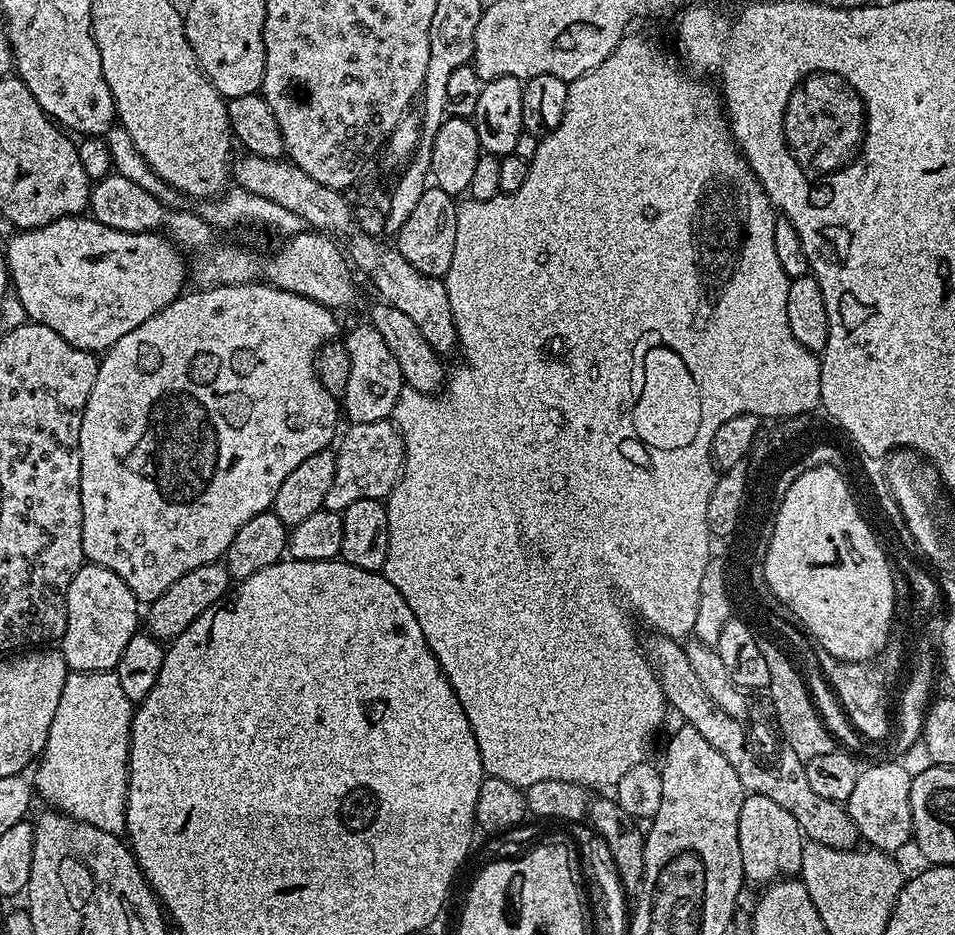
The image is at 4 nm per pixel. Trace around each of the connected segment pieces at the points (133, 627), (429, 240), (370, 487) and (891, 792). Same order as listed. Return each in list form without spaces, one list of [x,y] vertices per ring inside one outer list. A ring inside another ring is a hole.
[[[85,562],[66,590],[66,630],[58,651],[73,672],[110,672],[141,624],[142,608],[130,586],[114,570]]]
[[[435,186],[425,187],[422,198],[418,198],[418,206],[414,211],[399,221],[400,233],[396,236],[396,251],[418,270],[427,276],[448,275],[450,262],[454,258],[454,238],[456,237],[457,201],[446,190]]]
[[[391,419],[352,424],[349,429],[345,436],[343,433],[339,437],[340,448],[335,449],[334,486],[330,486],[324,503],[329,512],[343,513],[350,502],[359,500],[383,501],[400,481],[404,470],[404,443]]]
[[[872,764],[860,773],[854,794],[846,807],[854,826],[860,831],[861,841],[875,851],[896,854],[899,848],[909,847],[912,840],[910,786],[913,773],[900,764]]]

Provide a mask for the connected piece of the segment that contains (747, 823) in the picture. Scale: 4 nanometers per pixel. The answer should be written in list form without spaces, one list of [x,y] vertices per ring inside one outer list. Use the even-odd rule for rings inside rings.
[[[762,794],[745,795],[742,814],[738,814],[738,846],[742,850],[745,881],[767,886],[781,878],[792,878],[802,866],[802,850],[806,837],[790,810],[782,810],[778,802]]]

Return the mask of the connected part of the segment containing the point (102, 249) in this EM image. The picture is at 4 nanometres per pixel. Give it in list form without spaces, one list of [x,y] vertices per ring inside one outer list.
[[[81,214],[55,220],[41,228],[20,230],[15,234],[17,236],[9,242],[8,249],[6,249],[8,275],[10,277],[11,287],[14,289],[15,299],[16,296],[20,299],[20,304],[24,307],[25,314],[28,315],[25,317],[37,324],[50,326],[50,330],[54,330],[54,334],[62,334],[62,338],[66,338],[66,342],[70,342],[70,346],[78,346],[82,350],[93,354],[107,352],[108,349],[114,346],[114,342],[118,342],[118,338],[122,338],[122,334],[130,334],[130,330],[134,330],[134,326],[142,326],[142,322],[146,322],[146,318],[154,318],[154,314],[158,314],[158,310],[170,306],[170,302],[177,300],[185,291],[186,285],[184,285],[184,280],[186,284],[190,276],[189,269],[182,259],[180,249],[167,236],[159,232],[123,232],[122,230],[114,230],[102,222]]]

